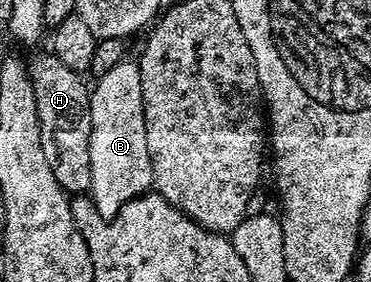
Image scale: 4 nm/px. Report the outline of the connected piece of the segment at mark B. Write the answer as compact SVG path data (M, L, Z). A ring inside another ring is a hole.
M122 60L96 78L90 93L91 112L91 184L88 195L95 202L96 211L107 220L114 218L128 200L151 193L152 156L148 156L148 132L144 124L144 96L140 84L137 61Z

